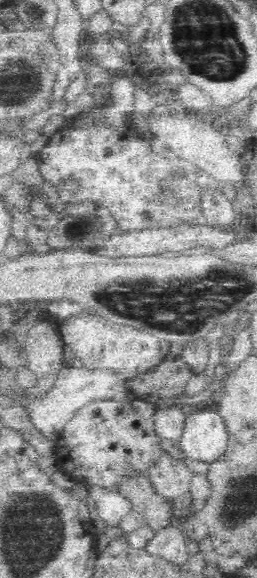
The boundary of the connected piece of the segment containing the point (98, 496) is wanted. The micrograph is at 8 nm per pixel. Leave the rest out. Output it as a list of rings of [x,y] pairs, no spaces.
[[[88,487],[88,495],[93,499],[93,507],[97,507],[99,518],[109,527],[119,527],[121,519],[129,513],[130,503],[124,495],[103,491],[99,487]]]

